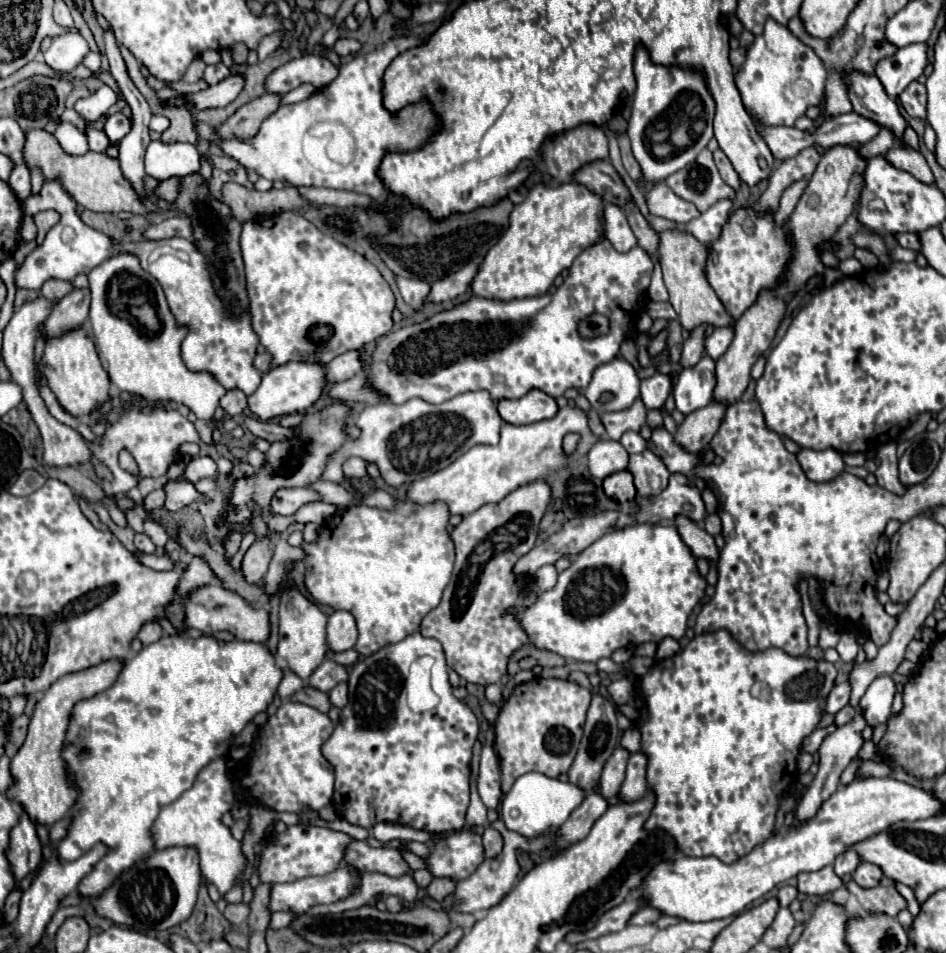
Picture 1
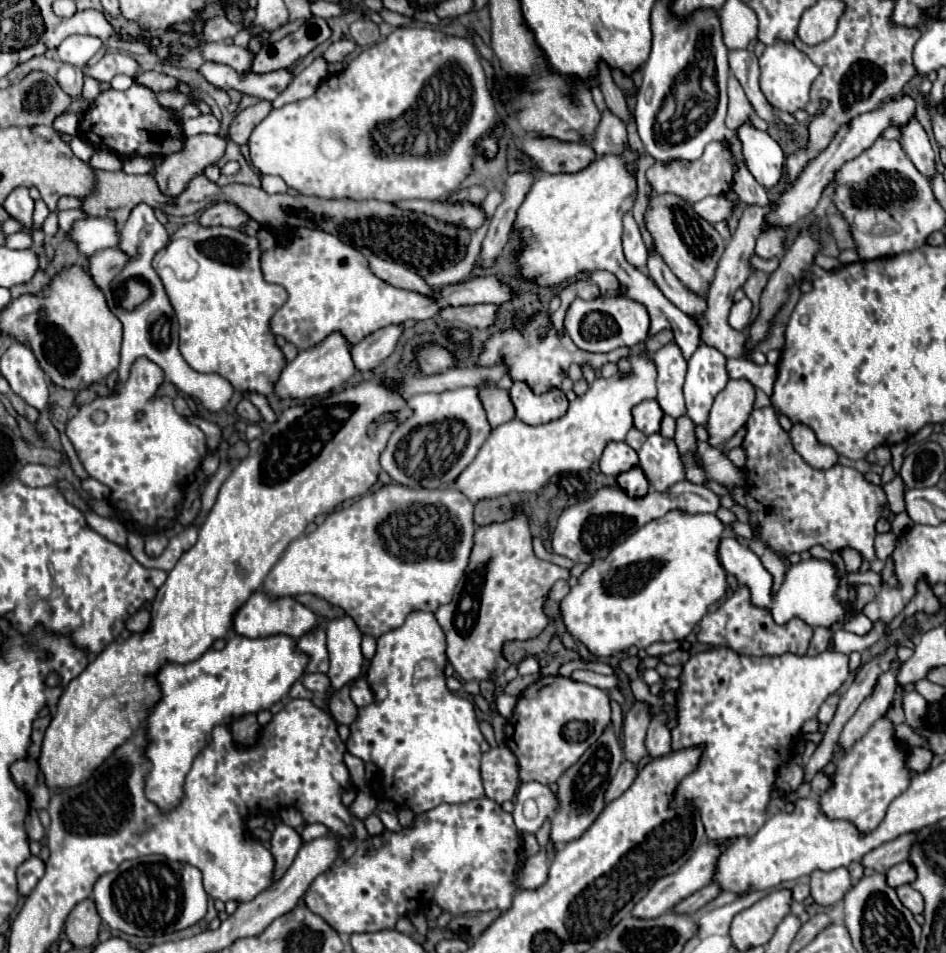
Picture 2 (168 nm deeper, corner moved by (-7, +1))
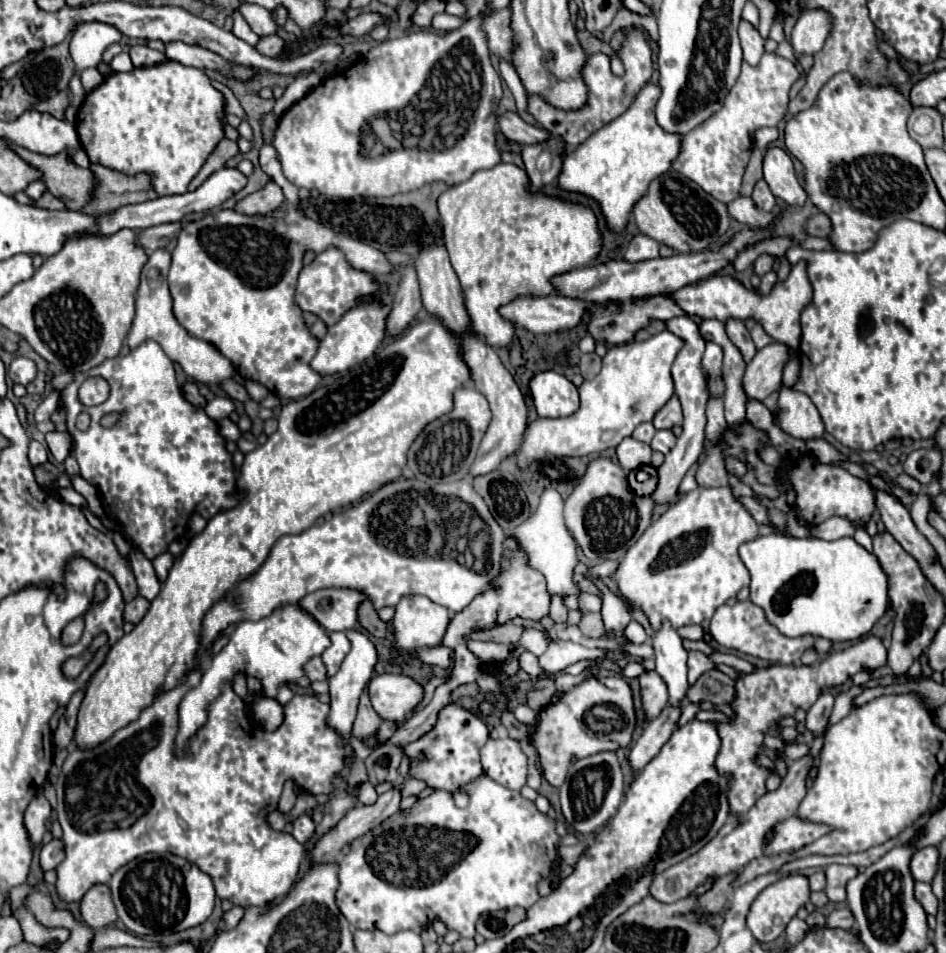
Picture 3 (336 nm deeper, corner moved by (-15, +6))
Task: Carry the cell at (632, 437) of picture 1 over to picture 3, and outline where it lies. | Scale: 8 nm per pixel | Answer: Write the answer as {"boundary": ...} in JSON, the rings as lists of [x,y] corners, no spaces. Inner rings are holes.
{"boundary":[[[645,422],[645,424],[639,424],[639,426],[635,428],[635,432],[633,432],[633,438],[649,444],[649,442],[651,442],[651,438],[653,438],[653,434],[655,434],[655,428],[653,428],[653,424],[651,424],[651,422]]]}

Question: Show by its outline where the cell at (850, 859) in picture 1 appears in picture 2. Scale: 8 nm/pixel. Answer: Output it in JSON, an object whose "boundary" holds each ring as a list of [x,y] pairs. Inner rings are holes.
{"boundary":[[[915,833],[901,835],[901,837],[893,839],[893,841],[883,843],[881,847],[869,851],[859,863],[863,867],[871,867],[877,873],[885,873],[889,867],[893,867],[893,865],[897,865],[897,863],[907,859],[909,847],[911,847],[913,841],[915,841]]]}

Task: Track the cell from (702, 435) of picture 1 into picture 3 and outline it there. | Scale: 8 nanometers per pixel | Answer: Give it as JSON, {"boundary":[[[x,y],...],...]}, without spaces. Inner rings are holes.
{"boundary":[[[773,342],[757,350],[755,358],[747,364],[743,378],[747,396],[755,400],[765,400],[771,392],[777,392],[783,386],[783,368],[791,360],[791,356],[791,348],[781,342]]]}

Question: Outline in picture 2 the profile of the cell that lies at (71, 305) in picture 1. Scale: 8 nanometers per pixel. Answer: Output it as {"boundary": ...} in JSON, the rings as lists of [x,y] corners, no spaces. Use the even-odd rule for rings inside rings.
{"boundary":[[[111,247],[107,251],[99,251],[99,255],[93,255],[89,259],[89,275],[93,277],[95,285],[105,291],[111,279],[123,269],[125,263],[127,263],[127,257],[119,249]]]}

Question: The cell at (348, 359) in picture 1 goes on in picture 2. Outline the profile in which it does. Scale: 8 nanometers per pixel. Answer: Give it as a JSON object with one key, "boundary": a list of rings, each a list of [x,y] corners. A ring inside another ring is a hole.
{"boundary":[[[389,325],[371,333],[361,343],[353,345],[351,359],[355,363],[355,369],[365,373],[365,371],[373,371],[375,367],[379,367],[393,353],[401,337],[401,331],[403,331],[401,325]]]}

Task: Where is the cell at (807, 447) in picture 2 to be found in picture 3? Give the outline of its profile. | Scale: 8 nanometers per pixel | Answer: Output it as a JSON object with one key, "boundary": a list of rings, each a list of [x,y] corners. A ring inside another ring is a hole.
{"boundary":[[[795,388],[779,390],[779,408],[775,412],[775,418],[779,428],[793,438],[811,440],[821,438],[825,432],[823,420],[811,398]]]}

